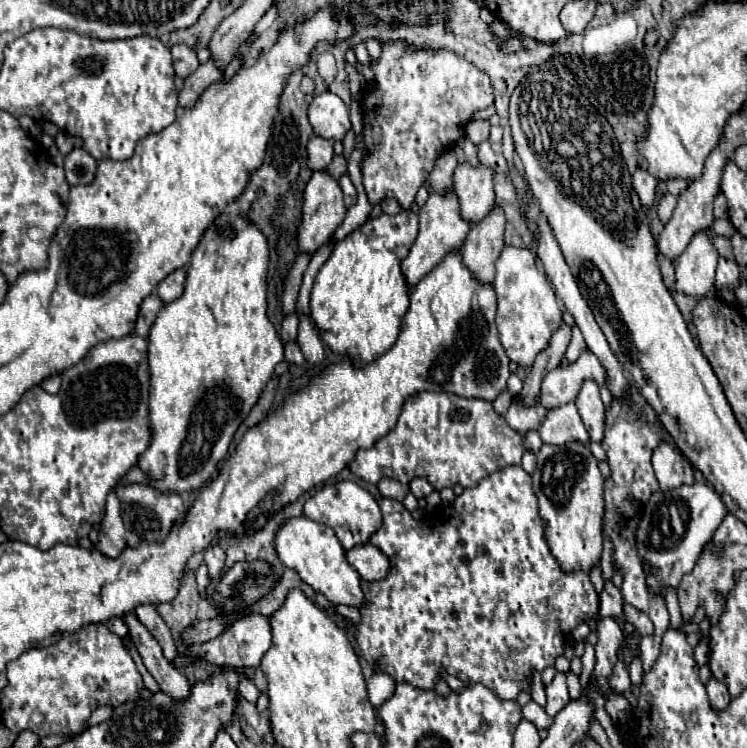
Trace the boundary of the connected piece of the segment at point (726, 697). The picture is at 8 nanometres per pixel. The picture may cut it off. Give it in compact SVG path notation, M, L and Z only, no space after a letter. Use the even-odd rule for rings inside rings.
M709 677L709 681L707 681L707 695L709 695L711 705L717 707L717 709L727 707L727 703L731 701L731 695L729 695L725 683L717 681L715 677Z

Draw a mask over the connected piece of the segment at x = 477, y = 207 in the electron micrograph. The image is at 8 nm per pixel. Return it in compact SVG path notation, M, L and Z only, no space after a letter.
M461 163L453 173L453 191L461 203L461 215L471 223L483 219L495 203L493 175L495 171L481 163Z

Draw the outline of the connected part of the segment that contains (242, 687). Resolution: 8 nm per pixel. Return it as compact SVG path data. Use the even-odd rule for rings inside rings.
M241 680L239 682L238 691L241 694L241 696L245 698L248 702L250 702L253 705L256 705L260 692L250 680Z

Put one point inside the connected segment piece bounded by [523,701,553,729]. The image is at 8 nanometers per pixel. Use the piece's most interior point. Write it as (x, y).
(532, 712)

